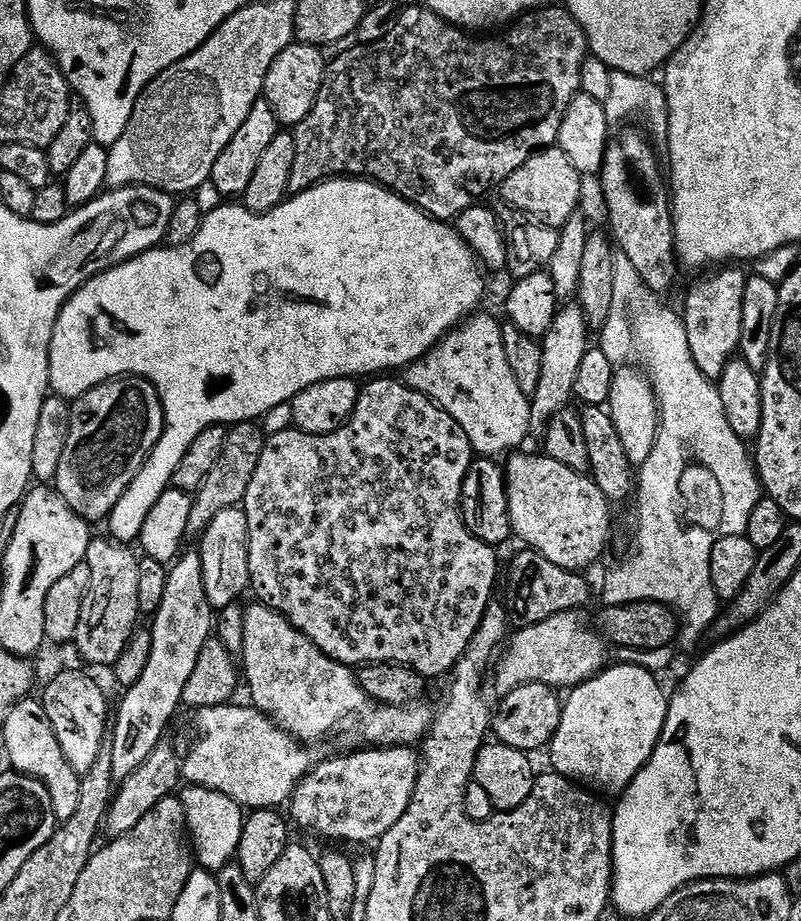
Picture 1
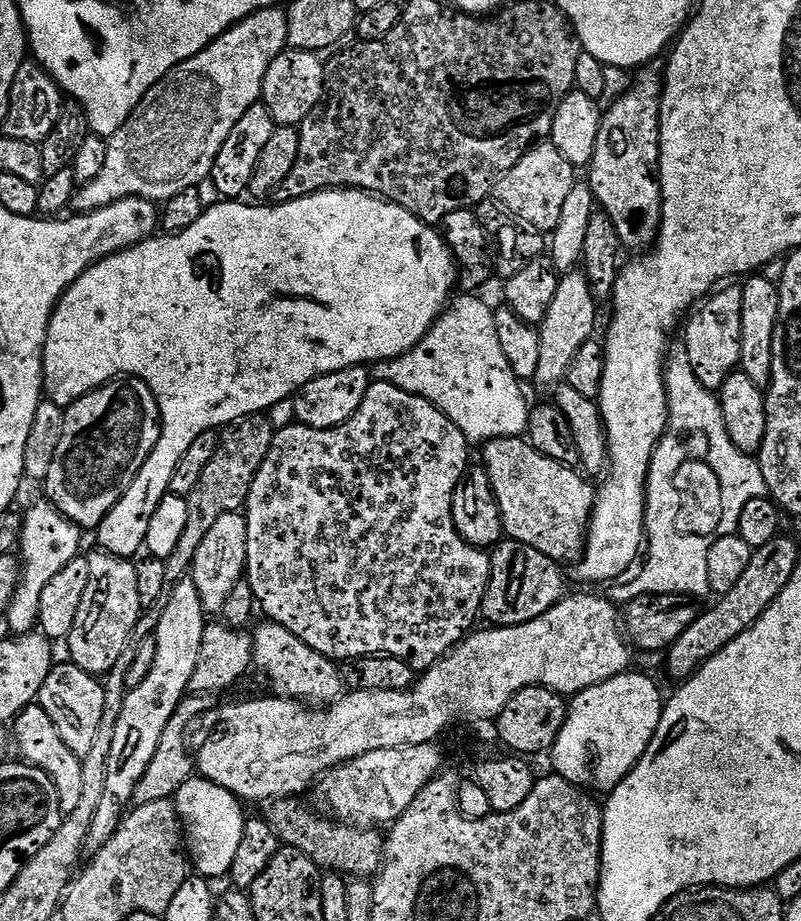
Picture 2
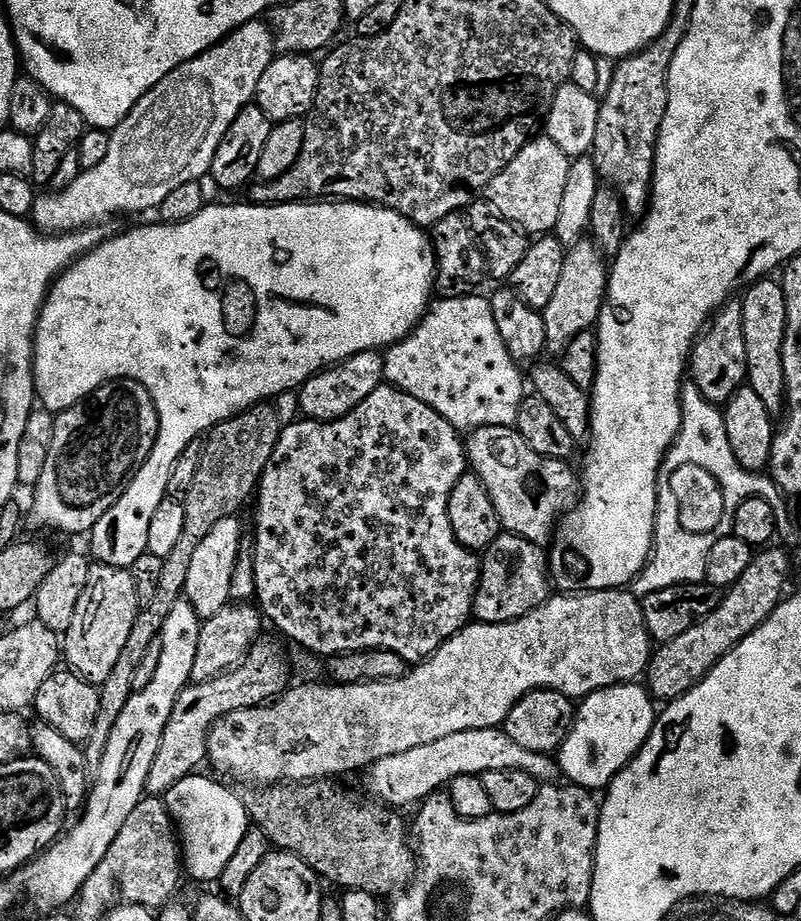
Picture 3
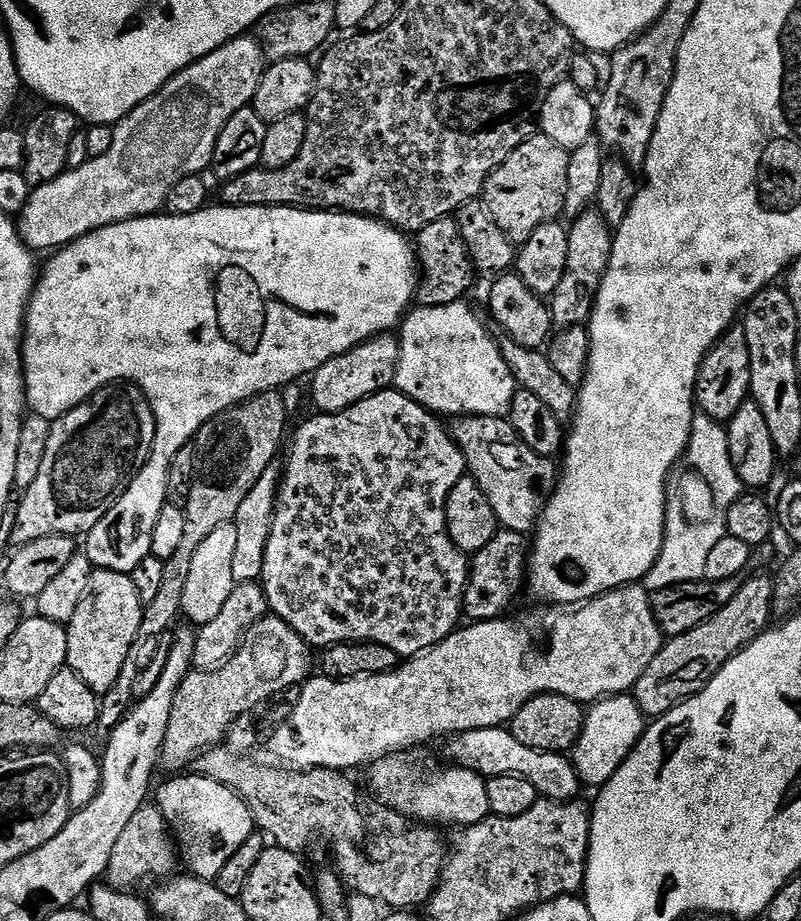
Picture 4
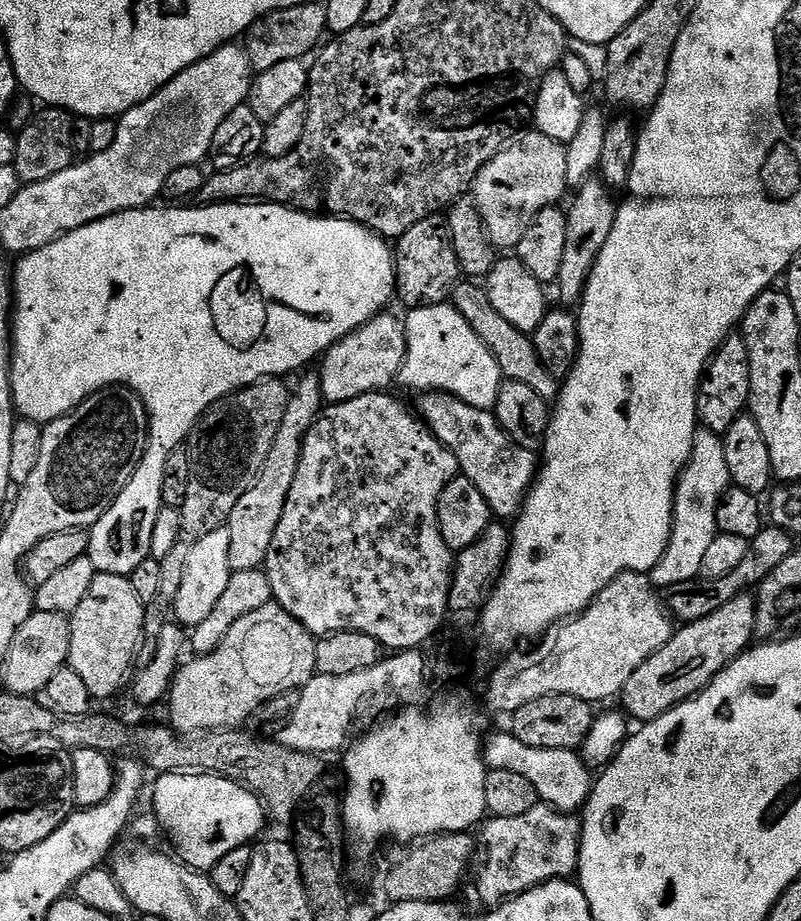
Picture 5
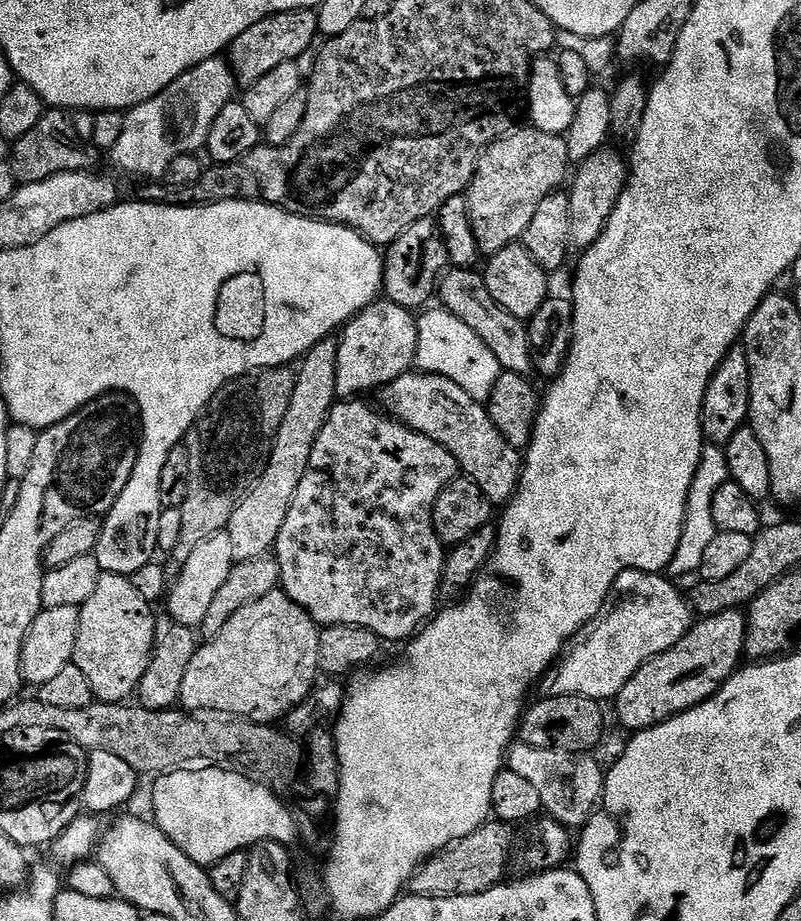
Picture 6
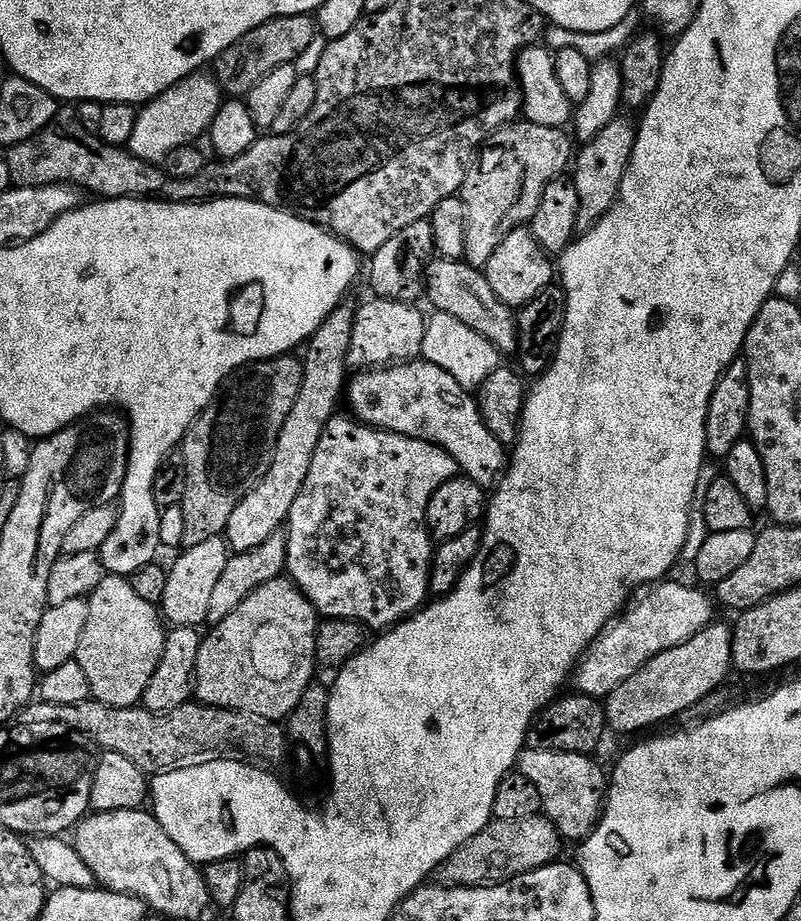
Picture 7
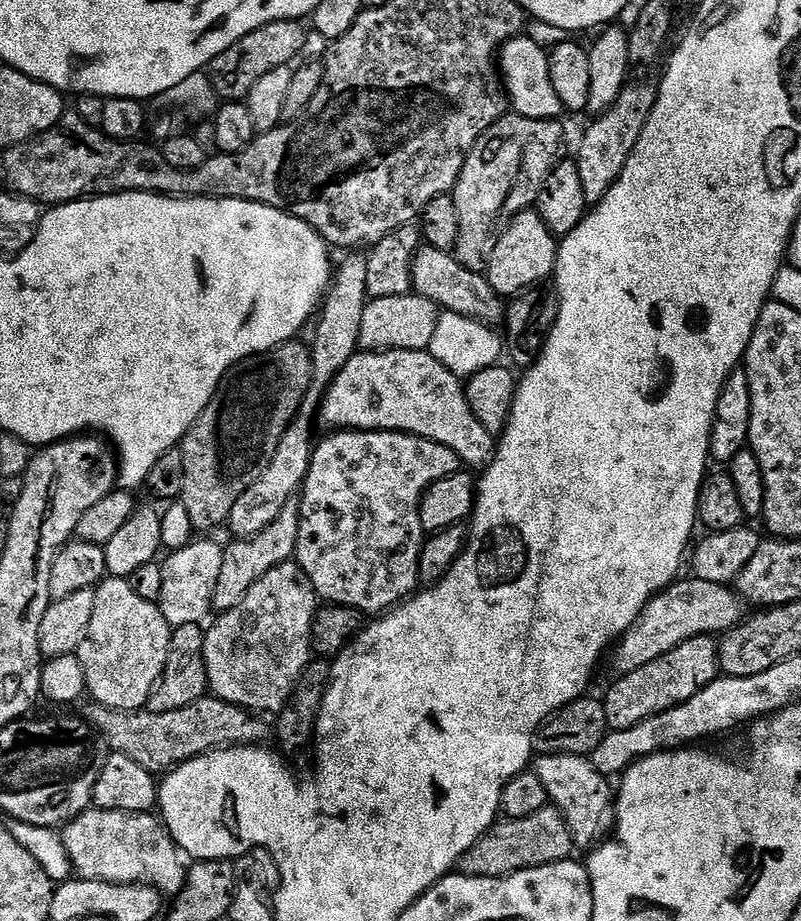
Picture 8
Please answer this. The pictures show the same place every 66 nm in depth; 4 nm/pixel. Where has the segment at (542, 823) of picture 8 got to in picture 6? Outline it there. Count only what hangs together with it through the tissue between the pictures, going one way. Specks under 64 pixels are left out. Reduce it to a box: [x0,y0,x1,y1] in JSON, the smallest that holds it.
[410,822,513,898]

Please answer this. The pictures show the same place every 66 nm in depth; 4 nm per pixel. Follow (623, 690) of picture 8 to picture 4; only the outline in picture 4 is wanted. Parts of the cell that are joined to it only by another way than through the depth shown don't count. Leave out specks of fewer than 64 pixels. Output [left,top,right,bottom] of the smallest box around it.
[634,576,773,717]

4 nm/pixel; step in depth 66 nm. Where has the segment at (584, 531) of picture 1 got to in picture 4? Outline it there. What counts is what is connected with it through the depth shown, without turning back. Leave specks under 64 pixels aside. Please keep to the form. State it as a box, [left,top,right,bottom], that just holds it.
[451,416,557,533]

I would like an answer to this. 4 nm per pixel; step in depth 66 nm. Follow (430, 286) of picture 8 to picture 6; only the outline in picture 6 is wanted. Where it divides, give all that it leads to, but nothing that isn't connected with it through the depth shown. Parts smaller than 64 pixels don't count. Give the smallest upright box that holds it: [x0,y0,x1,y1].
[438,268,532,376]

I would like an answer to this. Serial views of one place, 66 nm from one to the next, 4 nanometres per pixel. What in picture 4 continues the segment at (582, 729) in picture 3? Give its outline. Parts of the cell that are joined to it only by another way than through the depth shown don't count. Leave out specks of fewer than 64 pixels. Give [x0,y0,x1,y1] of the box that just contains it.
[570,694,646,785]

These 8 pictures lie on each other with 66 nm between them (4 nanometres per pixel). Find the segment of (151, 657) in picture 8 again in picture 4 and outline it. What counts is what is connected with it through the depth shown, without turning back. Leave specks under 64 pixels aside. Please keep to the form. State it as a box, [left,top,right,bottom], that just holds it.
[66,568,144,694]

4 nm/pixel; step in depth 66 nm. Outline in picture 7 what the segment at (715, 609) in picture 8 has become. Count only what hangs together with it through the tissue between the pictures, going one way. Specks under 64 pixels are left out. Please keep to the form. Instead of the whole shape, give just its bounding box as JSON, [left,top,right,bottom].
[574,582,714,698]

